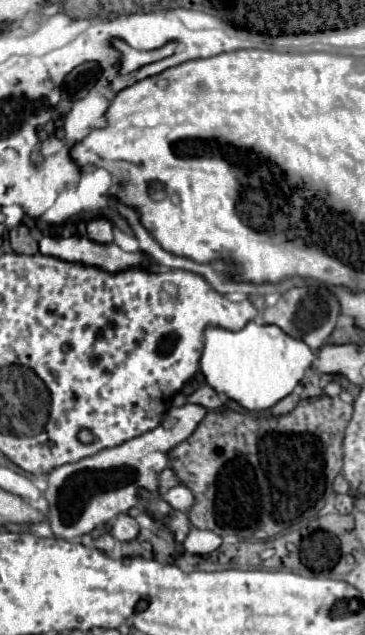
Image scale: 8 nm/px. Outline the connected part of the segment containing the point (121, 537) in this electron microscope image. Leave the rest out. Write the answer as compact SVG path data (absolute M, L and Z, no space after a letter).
M118 515L110 533L112 533L114 539L118 539L122 543L128 543L128 541L134 541L138 537L140 527L130 515Z

